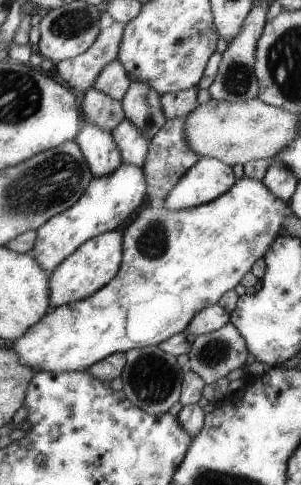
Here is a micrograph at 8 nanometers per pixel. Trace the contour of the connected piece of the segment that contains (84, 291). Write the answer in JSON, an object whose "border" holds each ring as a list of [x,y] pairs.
{"border":[[[124,229],[107,232],[82,245],[51,273],[52,305],[66,306],[94,296],[119,275],[123,265]]]}

